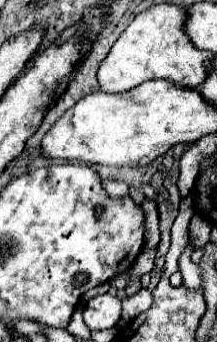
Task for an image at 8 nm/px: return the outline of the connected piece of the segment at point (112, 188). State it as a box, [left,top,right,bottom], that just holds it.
[103,179,129,199]

